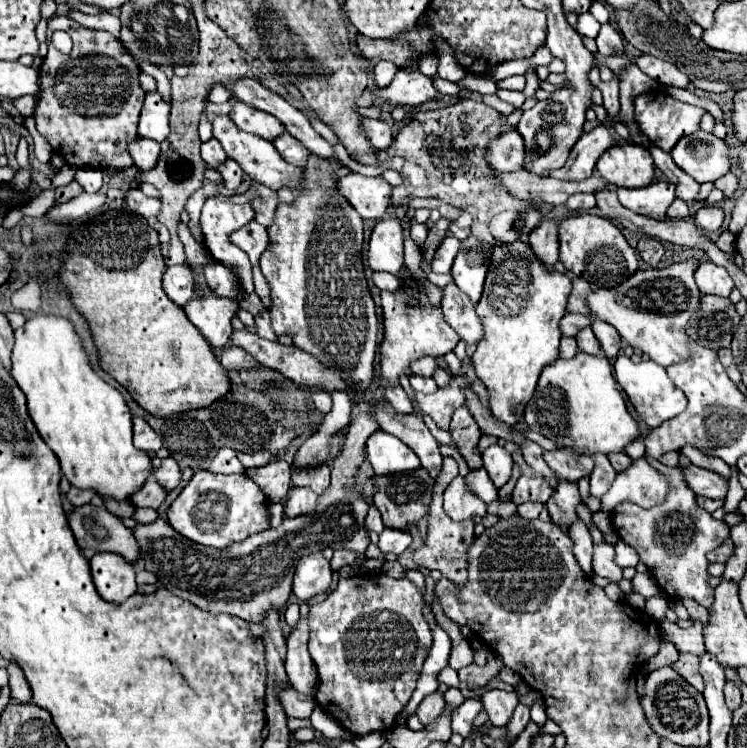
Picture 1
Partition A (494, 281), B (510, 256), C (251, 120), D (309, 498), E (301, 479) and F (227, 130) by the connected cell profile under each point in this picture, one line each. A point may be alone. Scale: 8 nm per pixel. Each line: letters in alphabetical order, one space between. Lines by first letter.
A B
C
D
E
F

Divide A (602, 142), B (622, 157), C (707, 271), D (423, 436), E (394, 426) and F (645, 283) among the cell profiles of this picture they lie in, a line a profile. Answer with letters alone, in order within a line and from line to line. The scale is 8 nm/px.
A
B
C
D E
F

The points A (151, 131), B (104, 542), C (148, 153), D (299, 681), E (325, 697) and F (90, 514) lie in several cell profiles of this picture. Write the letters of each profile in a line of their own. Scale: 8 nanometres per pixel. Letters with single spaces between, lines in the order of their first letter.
A
B F
C
D
E

